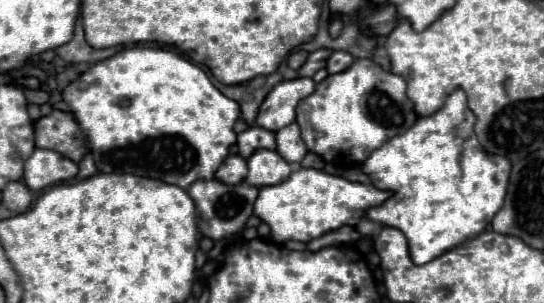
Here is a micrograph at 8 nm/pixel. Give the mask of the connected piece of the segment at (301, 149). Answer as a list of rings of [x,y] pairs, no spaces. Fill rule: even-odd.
[[[296,122],[280,128],[276,132],[276,152],[288,162],[288,164],[298,164],[306,156],[306,144],[300,138],[300,128]]]

